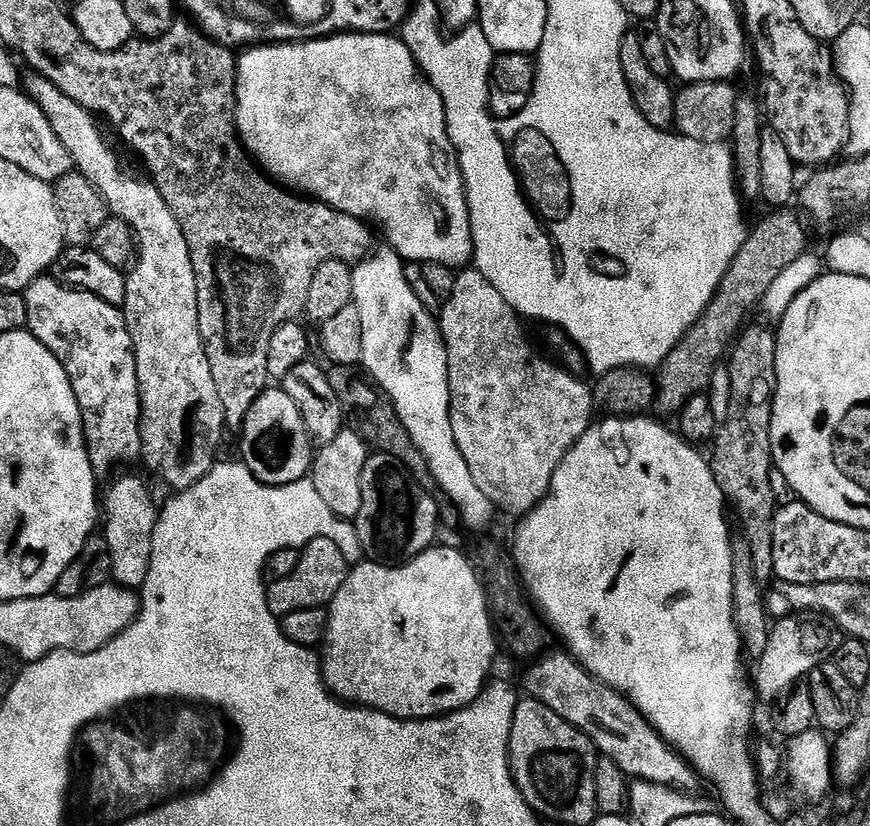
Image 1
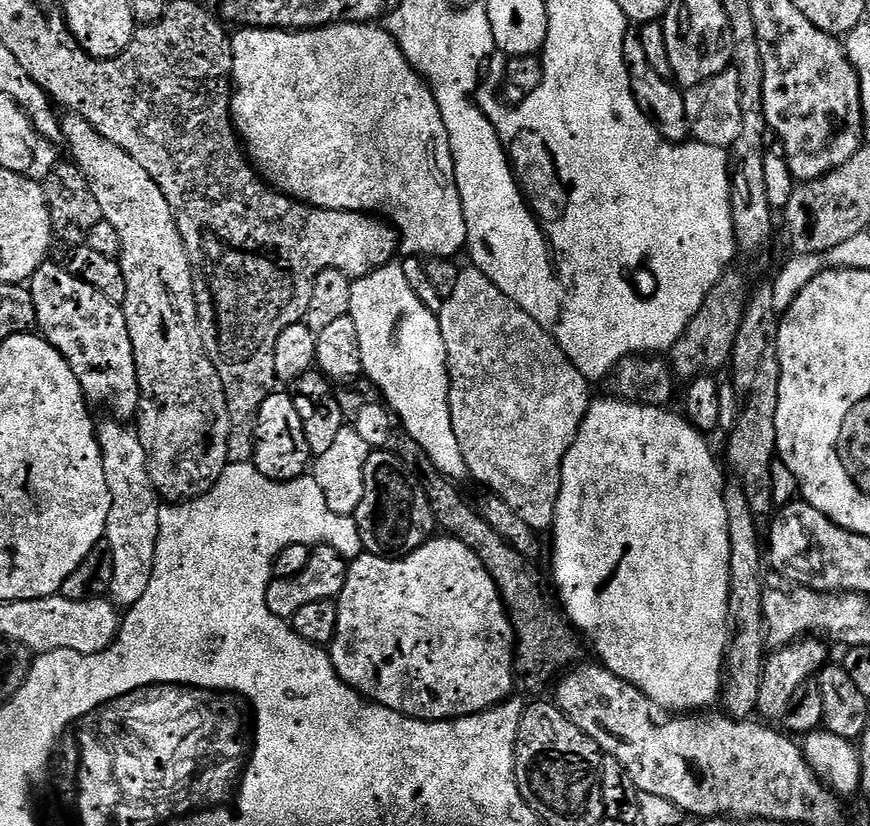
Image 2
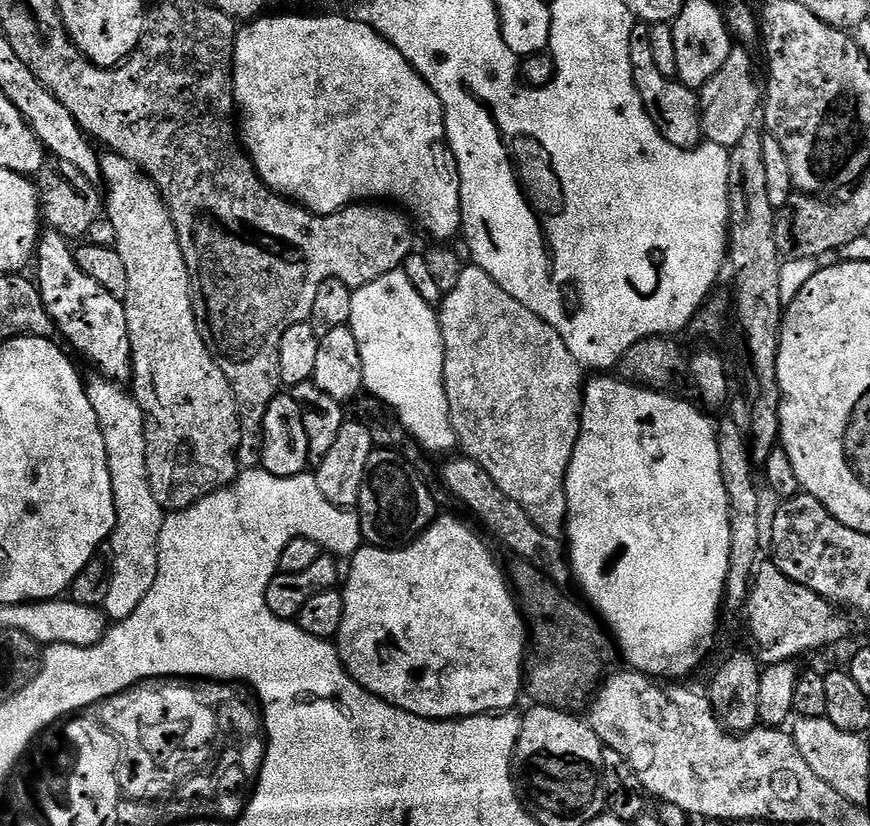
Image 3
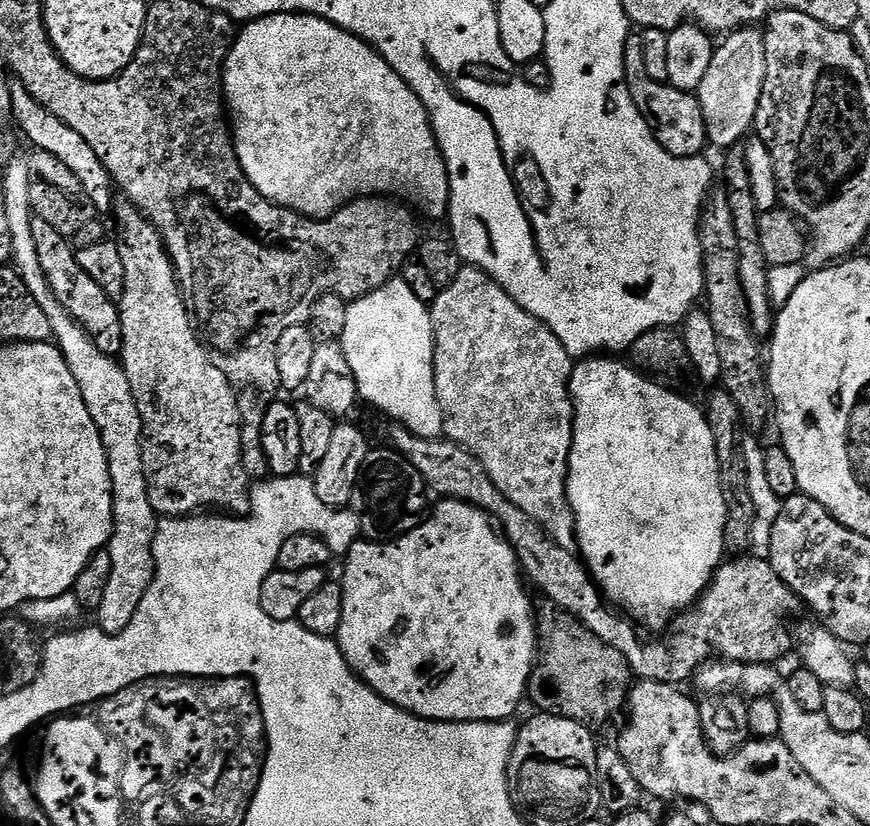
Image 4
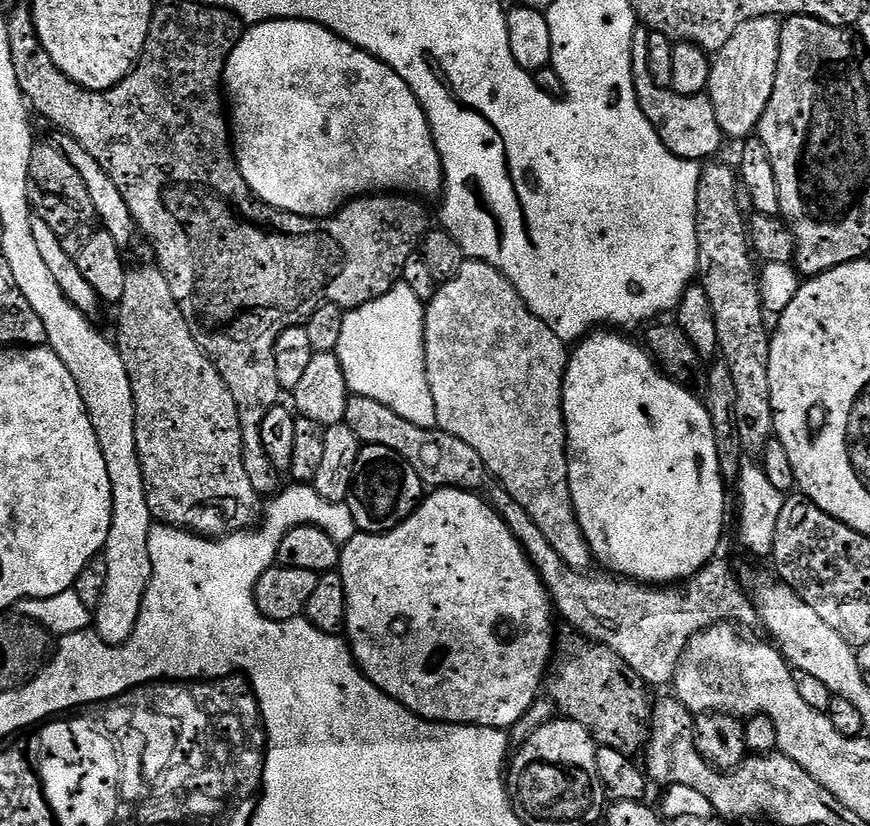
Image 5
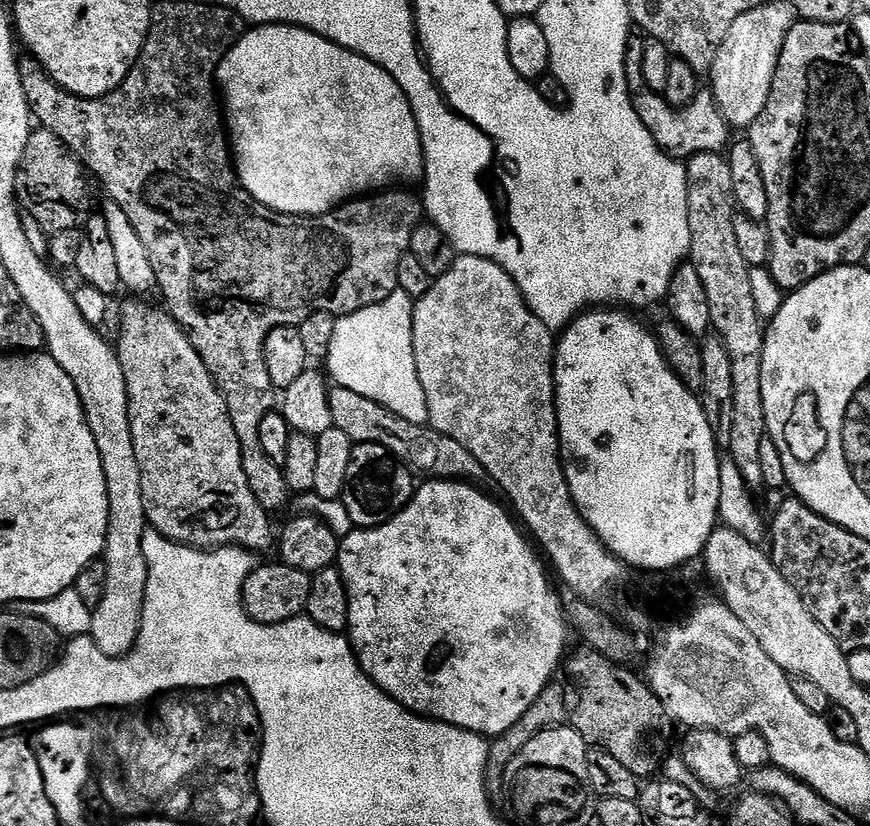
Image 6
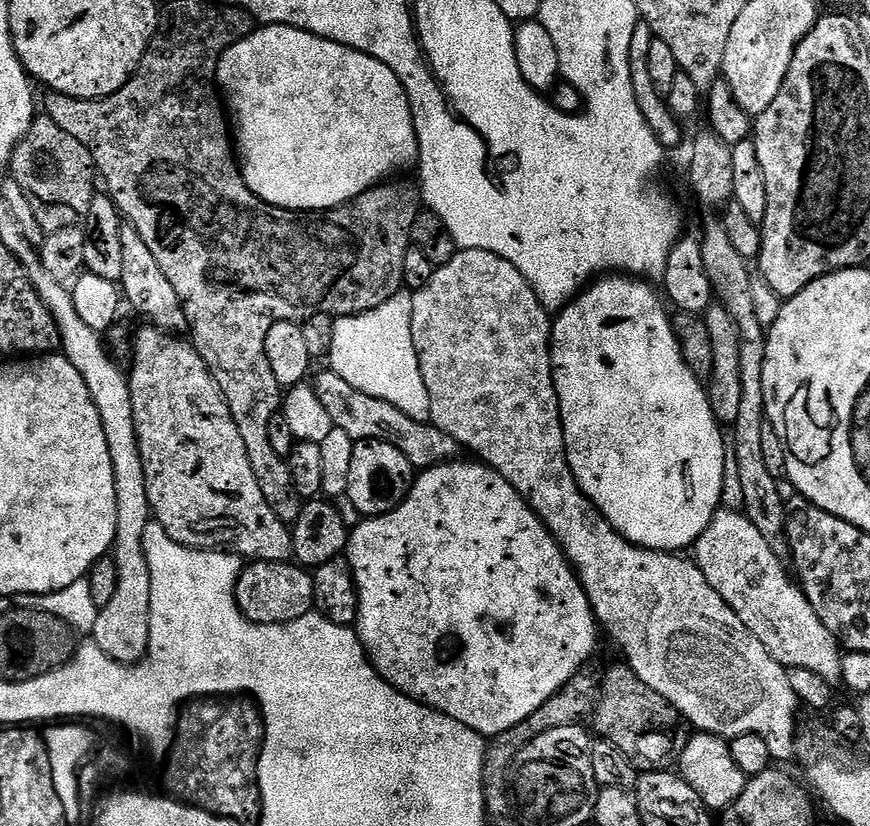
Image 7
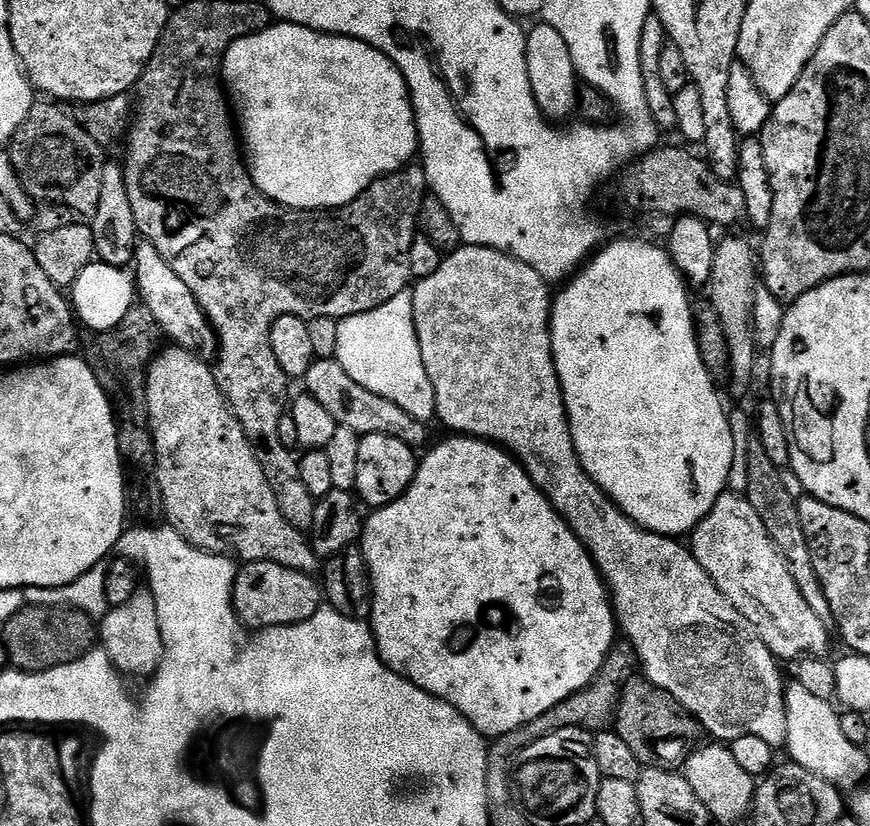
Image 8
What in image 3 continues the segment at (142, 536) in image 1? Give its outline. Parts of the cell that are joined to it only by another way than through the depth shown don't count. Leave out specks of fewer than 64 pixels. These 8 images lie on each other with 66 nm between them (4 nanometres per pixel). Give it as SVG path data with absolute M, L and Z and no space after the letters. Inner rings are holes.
M96 378L93 384L87 385L90 406L94 406L100 433L104 436L107 470L115 502L115 526L108 539L108 546L112 548L112 577L108 580L102 603L103 615L107 619L109 616L112 622L130 618L130 614L138 610L138 602L146 598L150 586L154 586L158 570L156 547L166 515L165 509L154 498L148 481L144 411L137 404L135 395L124 393L120 386L107 378Z

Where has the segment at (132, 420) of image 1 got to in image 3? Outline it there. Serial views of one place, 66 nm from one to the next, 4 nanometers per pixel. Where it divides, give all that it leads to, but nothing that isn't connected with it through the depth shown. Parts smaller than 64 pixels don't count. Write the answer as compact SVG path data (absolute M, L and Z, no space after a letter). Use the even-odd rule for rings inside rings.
M41 231L34 253L35 264L34 283L44 304L44 313L54 328L68 339L67 347L73 353L81 352L100 371L97 373L101 377L113 382L119 381L119 376L127 377L132 367L132 351L122 301L81 271L76 264L73 245L61 232Z

